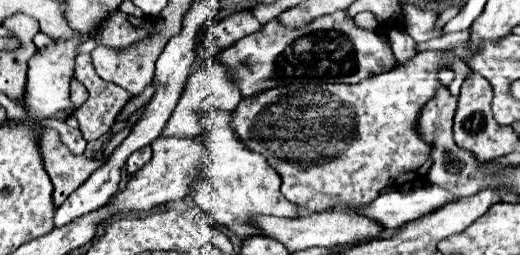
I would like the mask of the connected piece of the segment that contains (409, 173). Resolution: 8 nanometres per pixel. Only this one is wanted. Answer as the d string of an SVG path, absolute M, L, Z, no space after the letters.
M437 50L437 52L419 52L415 58L407 60L407 62L399 62L397 68L377 74L373 78L361 80L359 84L291 84L291 88L273 88L271 92L259 92L259 96L253 96L251 100L241 100L239 106L233 110L231 114L231 128L235 132L235 136L253 152L259 152L261 156L267 158L267 162L281 174L283 184L287 186L287 200L295 202L295 204L303 204L305 208L309 208L311 212L323 212L335 206L349 206L349 208L361 208L367 206L369 202L373 202L379 196L379 190L383 188L393 188L393 186L403 186L409 182L423 180L427 176L427 170L431 168L431 148L427 148L427 144L423 144L423 140L419 140L419 134L415 132L415 120L423 108L423 104L427 100L431 100L431 96L435 96L437 88L439 88L439 80L437 80L437 70L439 68L449 68L443 58L455 58L453 52L449 50Z

